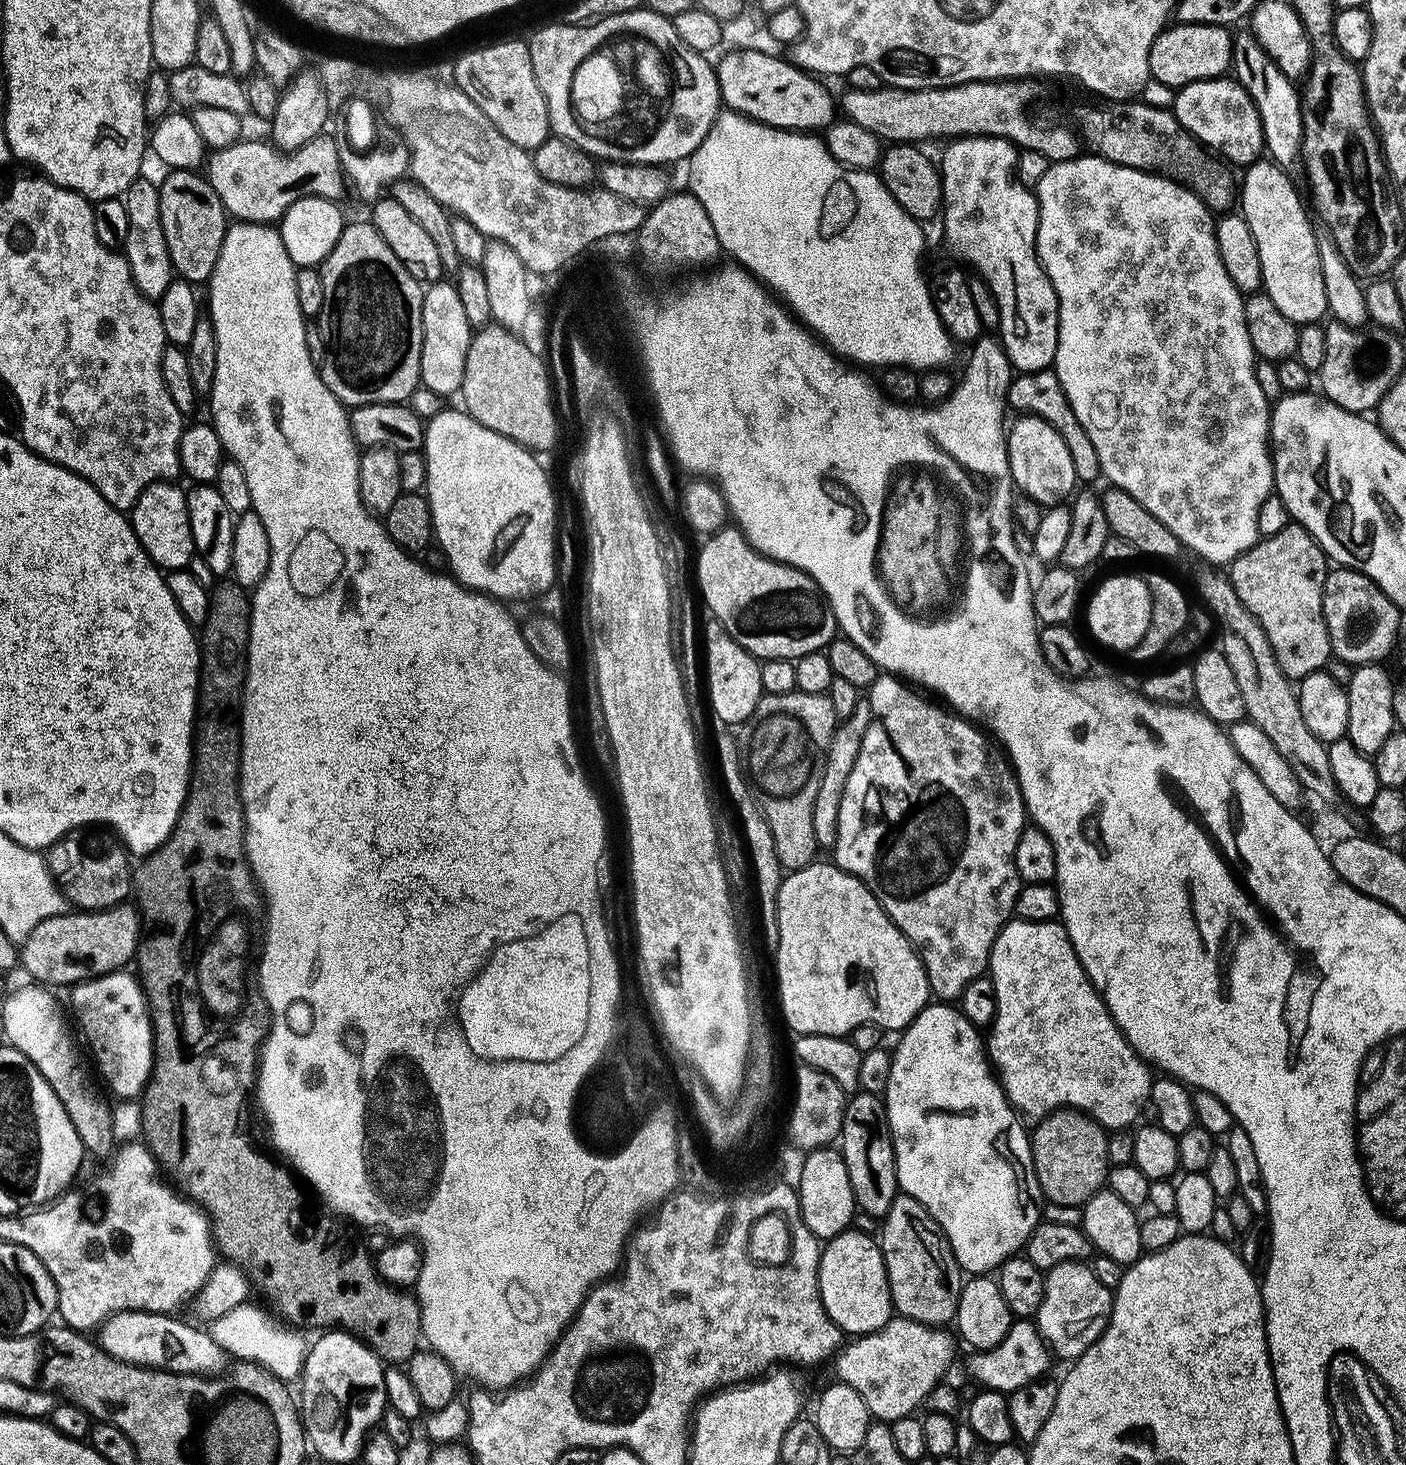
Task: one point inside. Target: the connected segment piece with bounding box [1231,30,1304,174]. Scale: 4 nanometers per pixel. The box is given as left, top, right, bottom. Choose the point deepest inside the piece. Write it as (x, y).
(1277, 99)

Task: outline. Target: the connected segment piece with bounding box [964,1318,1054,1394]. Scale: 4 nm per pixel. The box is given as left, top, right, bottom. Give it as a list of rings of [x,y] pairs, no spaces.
[[[1028,1318],[1013,1319],[1009,1332],[996,1346],[984,1351],[973,1351],[971,1355],[964,1364],[969,1378],[977,1380],[981,1389],[1005,1394],[1018,1390],[1018,1386],[1026,1386],[1041,1379],[1047,1373],[1044,1371],[1054,1363],[1054,1357],[1048,1351],[1048,1344],[1036,1329],[1035,1323]]]

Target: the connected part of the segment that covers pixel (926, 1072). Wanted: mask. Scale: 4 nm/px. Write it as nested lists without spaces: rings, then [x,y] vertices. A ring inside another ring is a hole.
[[[932,1002],[924,1007],[919,1014],[917,1014],[910,1023],[908,1023],[907,1028],[903,1029],[899,1033],[898,1039],[900,1041],[896,1044],[896,1050],[891,1053],[891,1062],[889,1070],[889,1080],[888,1085],[884,1088],[882,1093],[882,1099],[884,1101],[884,1109],[888,1115],[888,1130],[892,1134],[892,1145],[894,1146],[894,1154],[896,1155],[896,1173],[898,1174],[898,1182],[900,1183],[900,1192],[906,1196],[914,1197],[918,1202],[922,1202],[922,1206],[926,1206],[926,1210],[931,1216],[936,1219],[938,1226],[942,1231],[944,1231],[944,1237],[947,1238],[948,1244],[952,1248],[952,1253],[954,1258],[958,1263],[960,1263],[961,1269],[968,1274],[992,1274],[999,1269],[1002,1262],[1006,1262],[1010,1257],[1017,1255],[1023,1249],[1024,1245],[1027,1244],[1030,1234],[1035,1230],[1040,1223],[1042,1223],[1042,1197],[1040,1195],[1040,1187],[1038,1186],[1038,1178],[1036,1177],[1036,1171],[1032,1165],[1032,1141],[1030,1139],[1029,1129],[1026,1127],[1024,1129],[1025,1121],[1021,1119],[1015,1108],[1008,1100],[1007,1094],[1004,1093],[1004,1089],[1001,1088],[999,1079],[994,1075],[994,1069],[986,1055],[986,1044],[982,1039],[982,1032],[979,1027],[975,1024],[971,1024],[964,1013],[960,1011],[959,1007],[953,1006],[948,1002]]]

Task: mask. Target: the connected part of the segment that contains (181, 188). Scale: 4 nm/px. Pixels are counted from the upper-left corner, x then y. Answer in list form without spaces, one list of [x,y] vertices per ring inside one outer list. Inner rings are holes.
[[[177,168],[167,175],[158,184],[166,250],[170,254],[173,273],[193,286],[200,286],[212,277],[218,254],[222,250],[224,235],[230,227],[230,217],[214,186],[210,186],[210,182],[199,171]]]

